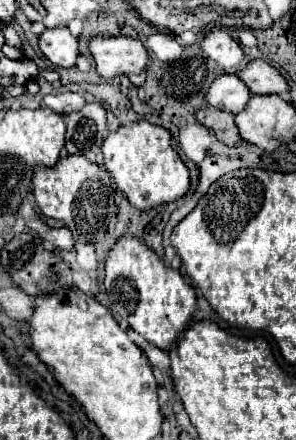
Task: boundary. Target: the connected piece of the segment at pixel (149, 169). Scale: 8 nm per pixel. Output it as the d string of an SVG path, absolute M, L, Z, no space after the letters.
M147 120L123 124L109 132L103 140L101 152L105 168L113 176L117 188L139 210L149 210L159 204L179 200L189 190L189 170L173 150L171 134L163 126L155 126Z

